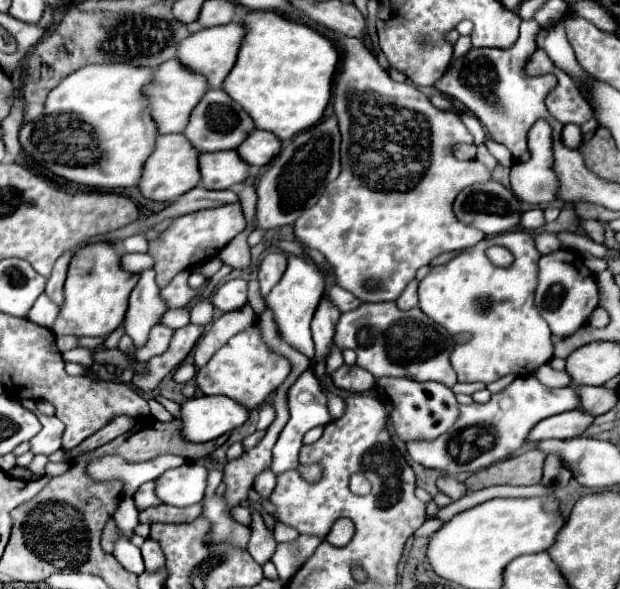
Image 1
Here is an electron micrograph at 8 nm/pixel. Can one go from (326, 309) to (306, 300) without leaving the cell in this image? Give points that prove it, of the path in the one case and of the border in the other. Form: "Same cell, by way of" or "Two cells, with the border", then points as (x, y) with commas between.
Two cells, with the border (312, 361), (315, 357), (315, 345), (311, 334), (311, 322), (314, 313), (318, 308), (319, 302), (322, 300), (322, 297), (326, 293)

